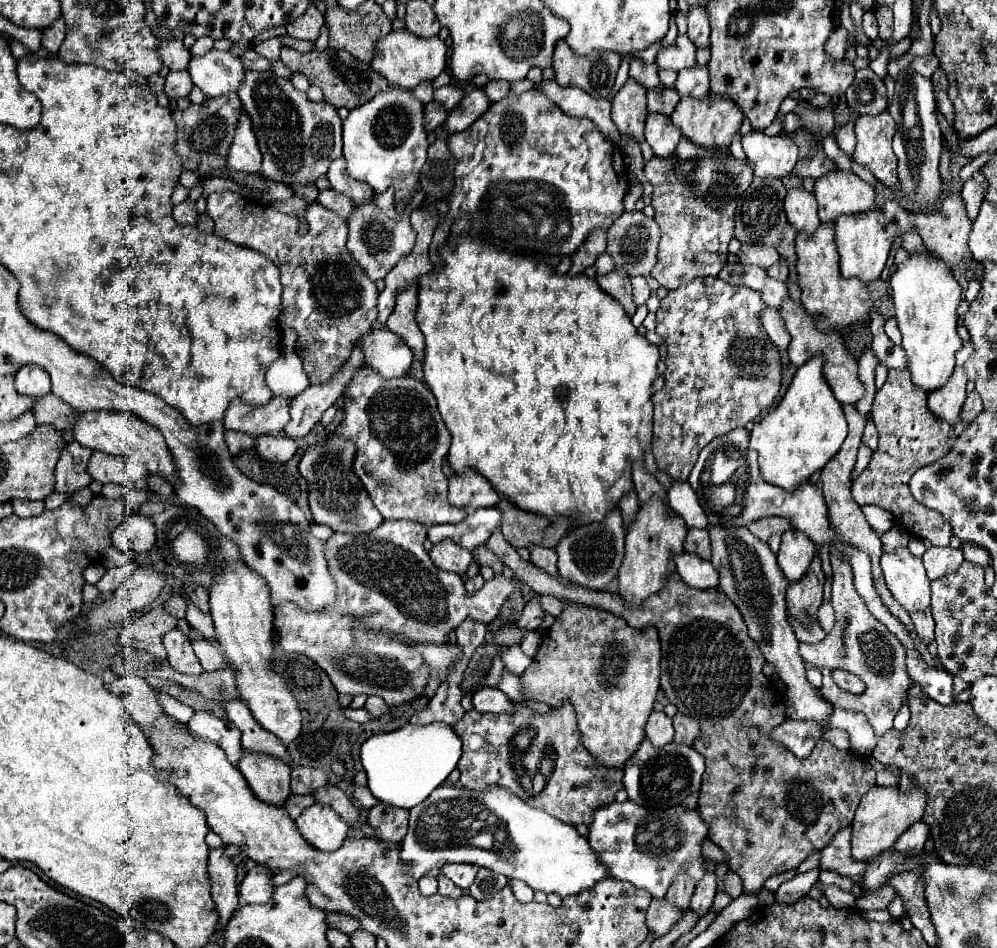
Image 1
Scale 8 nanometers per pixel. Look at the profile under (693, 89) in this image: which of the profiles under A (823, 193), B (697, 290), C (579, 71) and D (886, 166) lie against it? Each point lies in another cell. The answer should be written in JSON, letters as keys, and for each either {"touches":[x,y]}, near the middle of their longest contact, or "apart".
{"A":"apart","B":"apart","C":"apart","D":"apart"}

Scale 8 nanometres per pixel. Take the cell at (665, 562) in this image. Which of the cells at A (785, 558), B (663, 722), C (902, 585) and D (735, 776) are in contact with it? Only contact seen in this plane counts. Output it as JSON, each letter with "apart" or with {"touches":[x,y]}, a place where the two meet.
{"A":"apart","B":"apart","C":"apart","D":{"touches":[647,597]}}

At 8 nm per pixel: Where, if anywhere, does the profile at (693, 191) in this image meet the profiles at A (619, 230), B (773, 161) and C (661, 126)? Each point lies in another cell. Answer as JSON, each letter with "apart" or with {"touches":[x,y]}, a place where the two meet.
{"A":{"touches":[658,244]},"B":{"touches":[751,168]},"C":{"touches":[671,155]}}

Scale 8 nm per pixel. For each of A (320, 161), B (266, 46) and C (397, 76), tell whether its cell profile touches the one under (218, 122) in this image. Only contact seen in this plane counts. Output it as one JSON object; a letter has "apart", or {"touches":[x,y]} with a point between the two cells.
{"A":{"touches":[241,102]},"B":"apart","C":"apart"}

